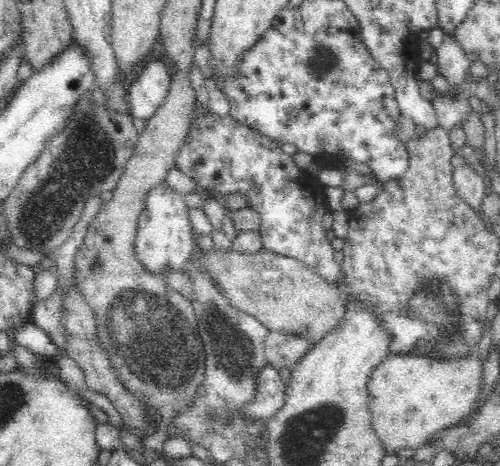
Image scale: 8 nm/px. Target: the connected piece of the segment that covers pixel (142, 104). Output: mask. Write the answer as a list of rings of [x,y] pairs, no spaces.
[[[161,58],[145,61],[141,72],[128,82],[130,116],[147,120],[165,100],[171,88],[172,74]]]

